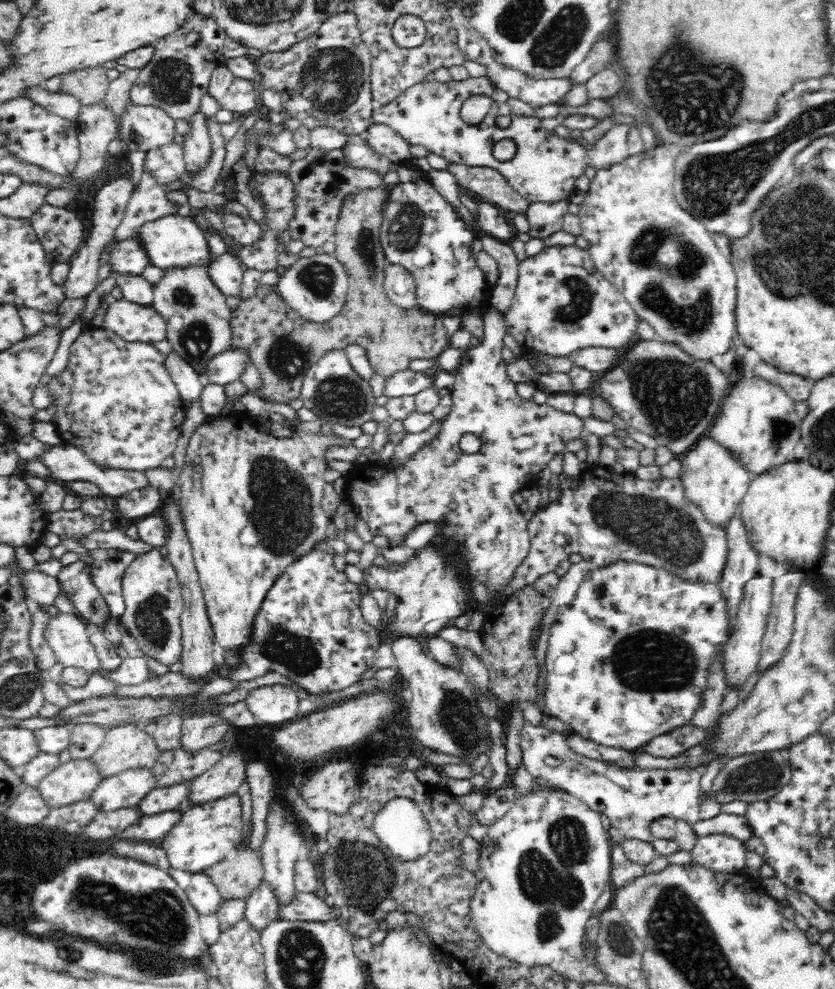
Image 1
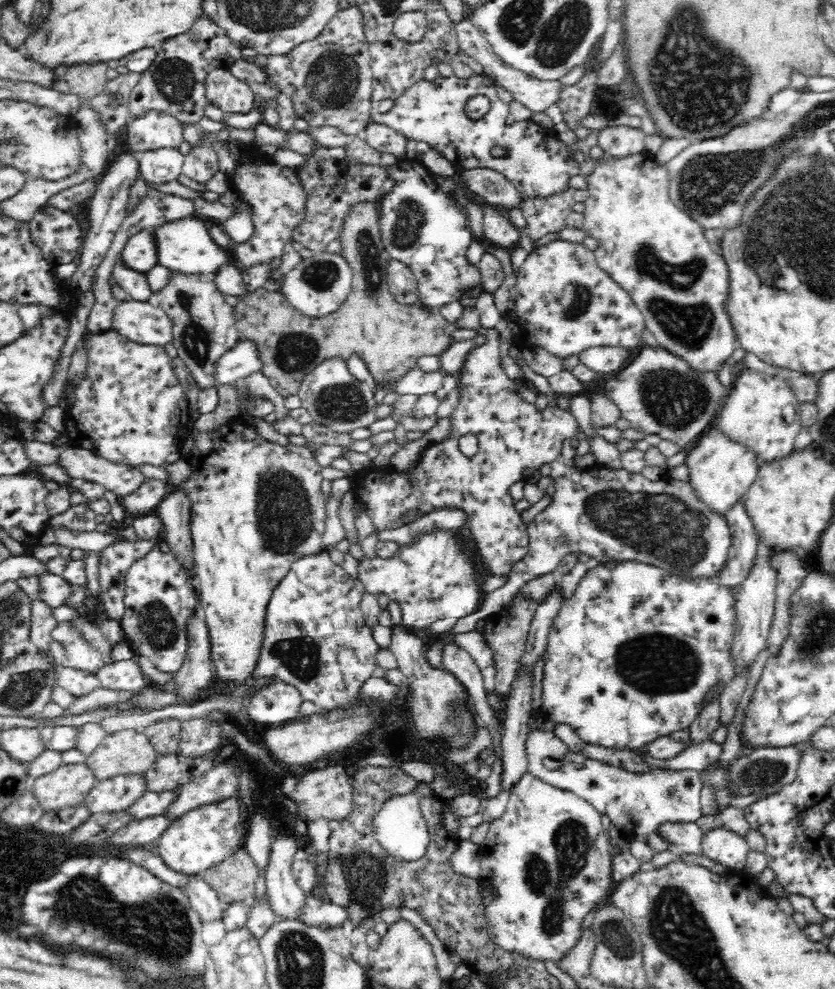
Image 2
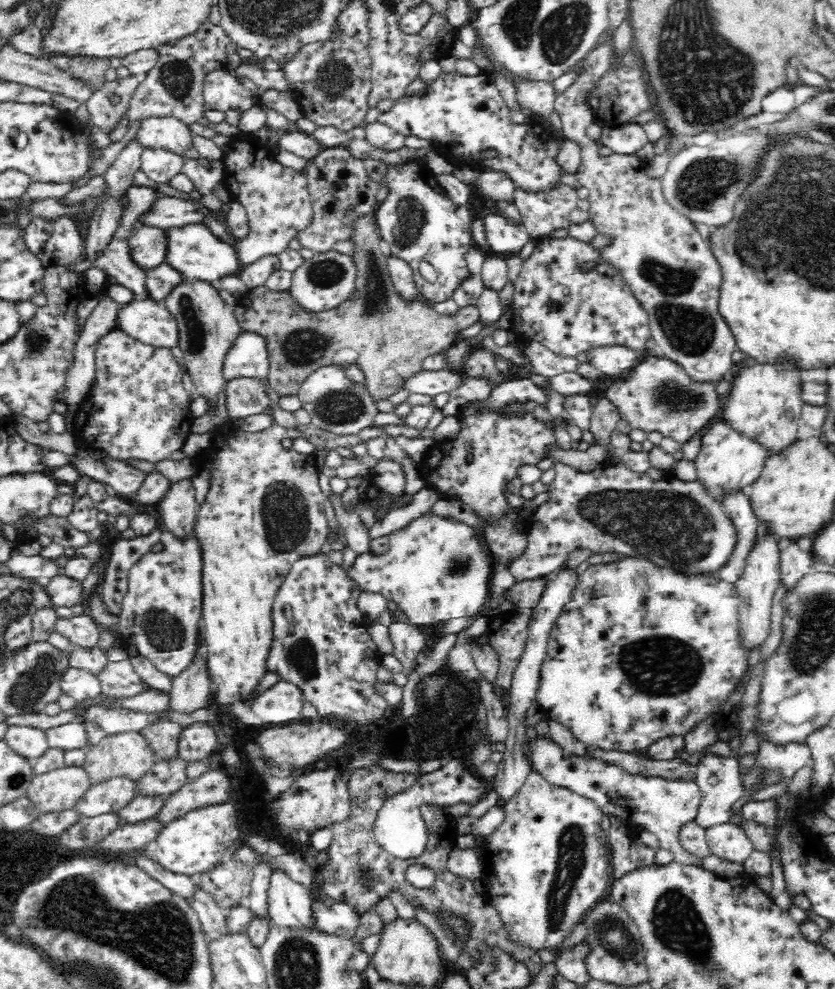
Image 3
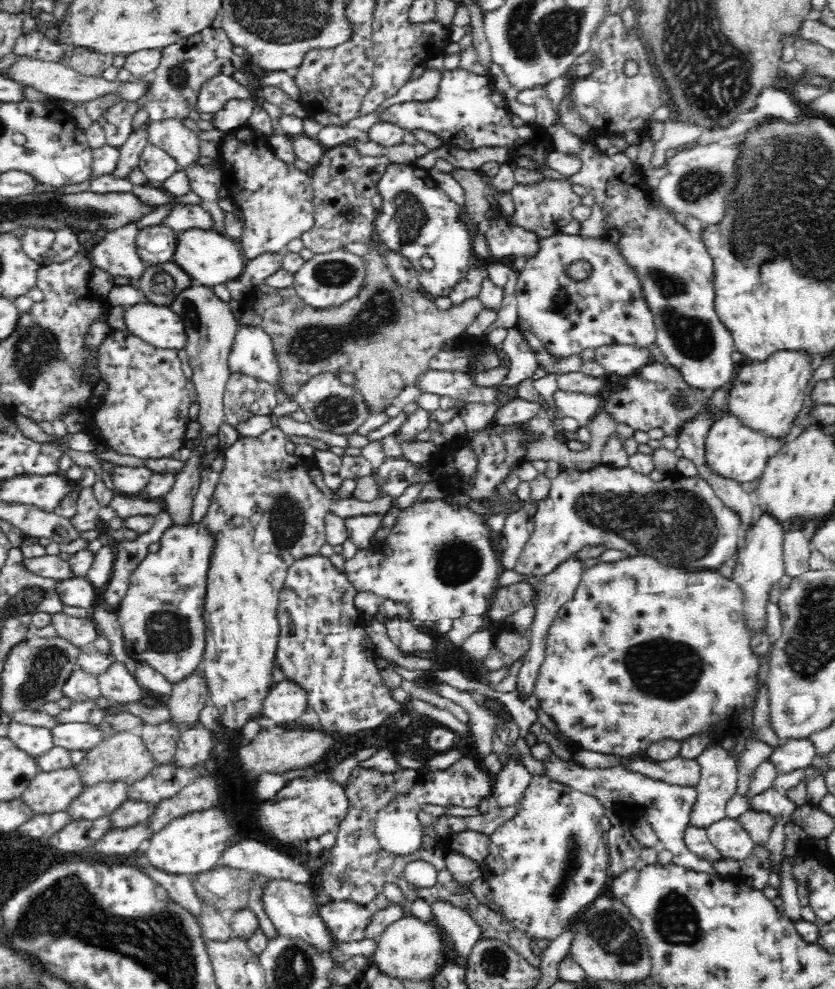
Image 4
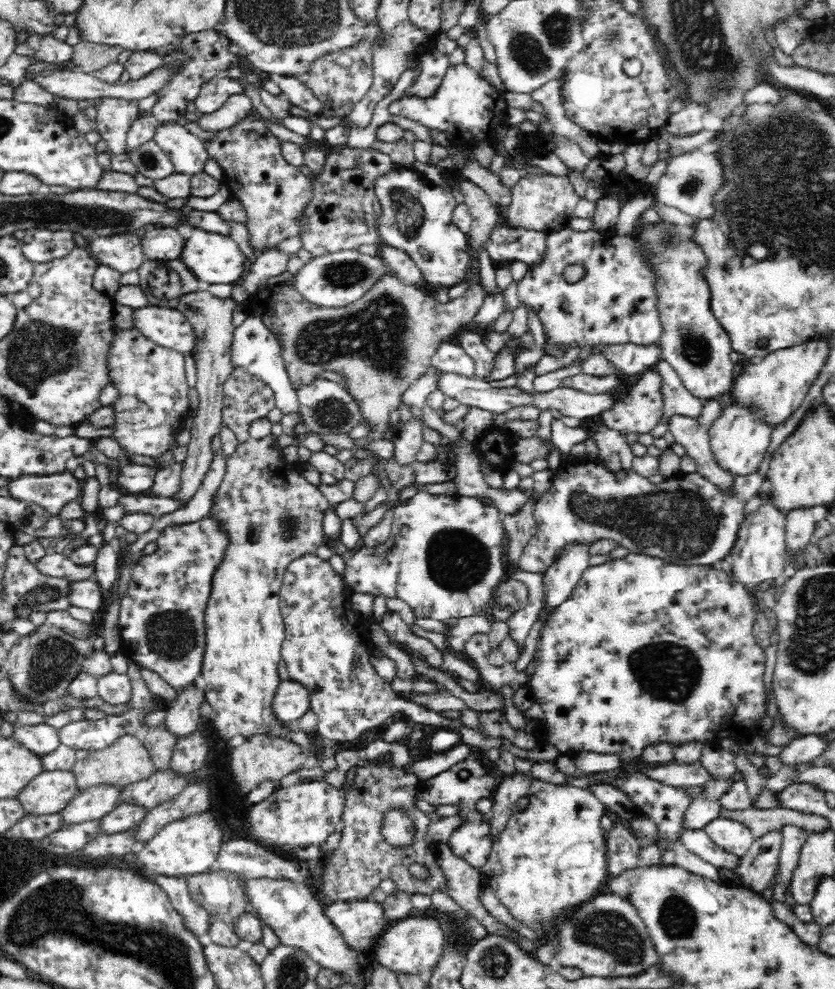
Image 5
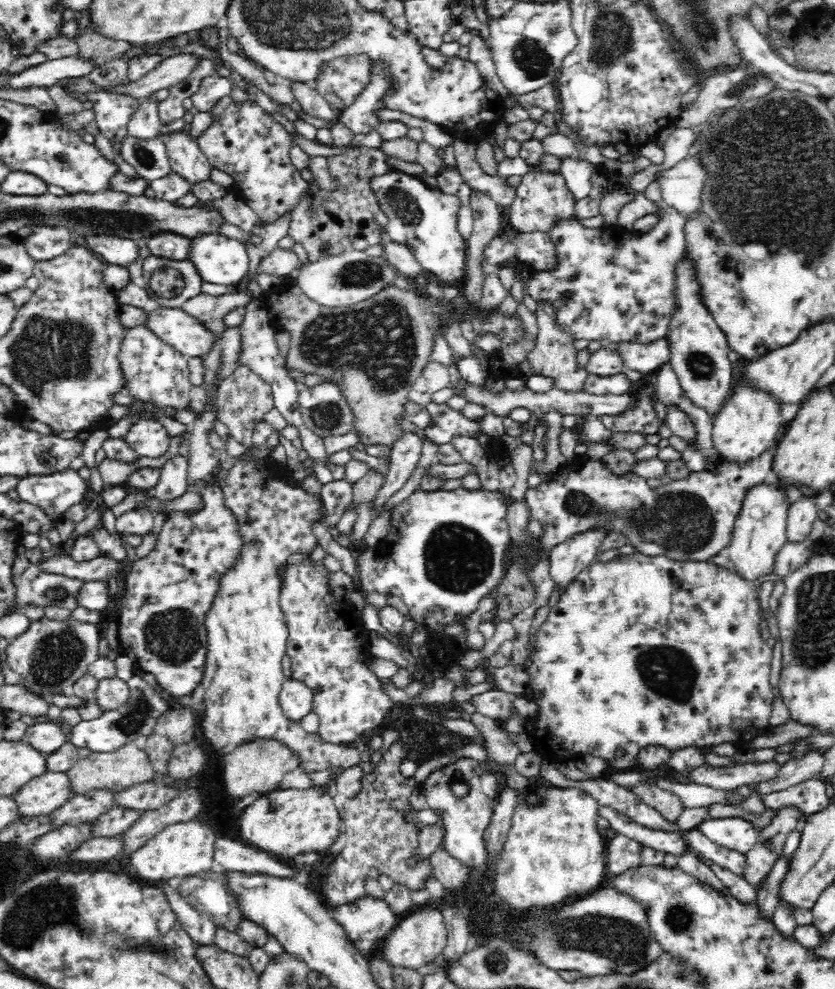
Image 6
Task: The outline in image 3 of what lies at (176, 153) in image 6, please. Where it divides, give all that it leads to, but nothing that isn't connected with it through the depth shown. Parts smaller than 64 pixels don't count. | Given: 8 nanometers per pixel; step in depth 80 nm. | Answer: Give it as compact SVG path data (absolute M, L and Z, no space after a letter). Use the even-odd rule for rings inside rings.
M151 116L140 122L135 140L144 149L161 148L185 156L192 147L192 132L179 118Z

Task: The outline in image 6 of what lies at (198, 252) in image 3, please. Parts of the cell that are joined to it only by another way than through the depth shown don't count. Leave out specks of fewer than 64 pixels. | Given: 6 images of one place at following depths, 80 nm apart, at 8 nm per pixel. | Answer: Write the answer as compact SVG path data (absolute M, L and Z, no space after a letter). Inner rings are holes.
M202 233L192 237L187 260L198 270L202 282L228 286L242 281L249 273L249 258L245 245L240 240L222 233Z

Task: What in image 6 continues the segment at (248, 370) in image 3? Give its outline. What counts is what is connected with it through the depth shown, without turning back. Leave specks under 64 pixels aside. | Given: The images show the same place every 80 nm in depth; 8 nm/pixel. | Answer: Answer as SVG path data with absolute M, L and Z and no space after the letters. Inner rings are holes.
M257 298L246 304L245 308L245 317L239 325L239 346L241 351L239 352L237 364L248 367L254 374L257 374L264 382L270 385L273 390L275 407L281 412L288 424L300 428L300 426L304 425L300 412L301 406L298 402L300 388L290 378L285 365L285 358L278 349L278 344L274 338L276 336L276 327L269 322L267 312L260 307Z

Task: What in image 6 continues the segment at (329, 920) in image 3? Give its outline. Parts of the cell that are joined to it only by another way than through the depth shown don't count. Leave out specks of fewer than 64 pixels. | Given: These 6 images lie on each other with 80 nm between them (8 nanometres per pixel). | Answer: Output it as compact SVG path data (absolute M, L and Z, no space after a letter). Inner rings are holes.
M368 895L348 904L334 905L331 916L344 929L354 948L365 954L372 952L374 944L400 920L383 899Z

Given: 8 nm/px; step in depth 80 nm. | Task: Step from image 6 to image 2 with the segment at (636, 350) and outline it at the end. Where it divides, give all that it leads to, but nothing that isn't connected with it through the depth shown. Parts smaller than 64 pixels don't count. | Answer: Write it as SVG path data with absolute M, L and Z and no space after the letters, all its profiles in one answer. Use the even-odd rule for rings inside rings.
M612 346L612 347L592 347L583 351L580 351L578 353L578 360L580 363L582 363L586 368L593 370L593 372L602 372L602 373L610 373L610 372L614 372L614 371L618 371L620 370L620 368L622 368L626 362L628 362L628 360L630 360L631 356L632 356L632 352L630 352L630 354L628 354L628 352L626 352L626 350L631 350L631 349L627 349L624 347L618 347L618 346Z

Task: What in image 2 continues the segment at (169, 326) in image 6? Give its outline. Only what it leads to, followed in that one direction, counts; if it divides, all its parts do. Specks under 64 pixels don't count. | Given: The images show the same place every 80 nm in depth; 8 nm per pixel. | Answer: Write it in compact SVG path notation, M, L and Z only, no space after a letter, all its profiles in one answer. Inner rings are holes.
M119 301L114 307L111 328L129 341L164 346L172 340L172 323L151 302Z

